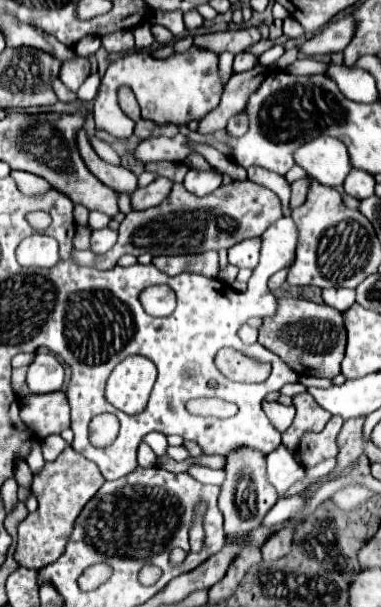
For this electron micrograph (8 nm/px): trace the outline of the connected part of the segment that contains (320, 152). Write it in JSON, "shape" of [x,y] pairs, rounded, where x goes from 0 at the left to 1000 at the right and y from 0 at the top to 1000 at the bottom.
{"shape":[[[864,222],[827,226],[822,232],[790,239],[769,262],[816,295],[832,295],[858,308],[900,305],[911,285],[921,282],[911,242]]]}

